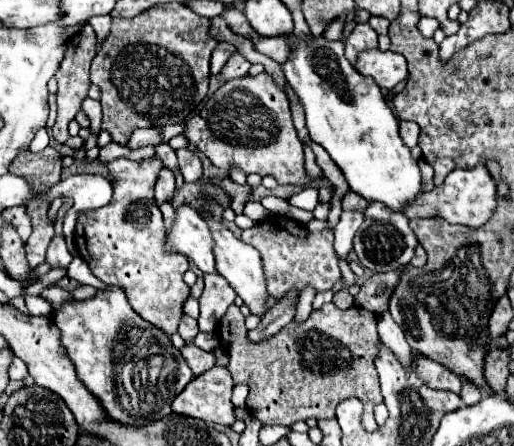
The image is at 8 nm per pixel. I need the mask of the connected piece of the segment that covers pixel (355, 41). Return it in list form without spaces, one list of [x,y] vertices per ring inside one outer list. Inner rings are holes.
[[[357,23],[345,43],[345,57],[351,63],[355,63],[355,59],[363,49],[373,49],[373,47],[377,47],[377,33],[371,29],[369,23]]]

